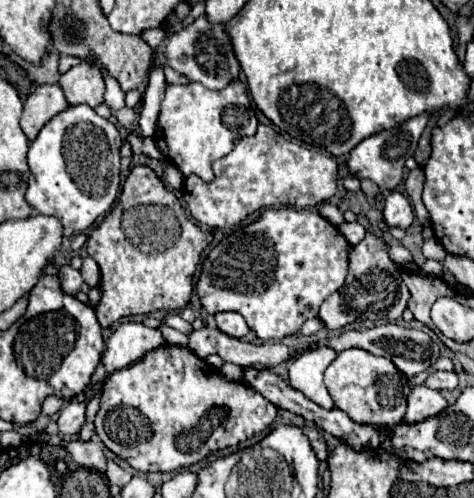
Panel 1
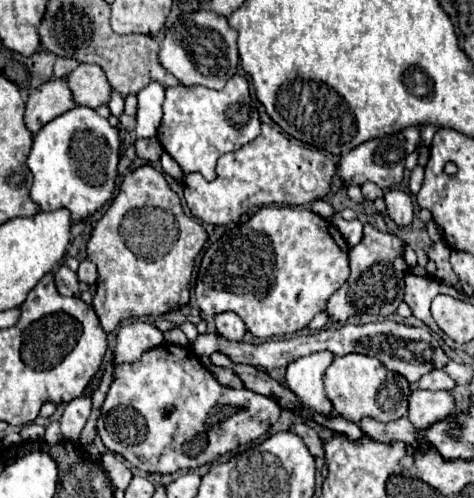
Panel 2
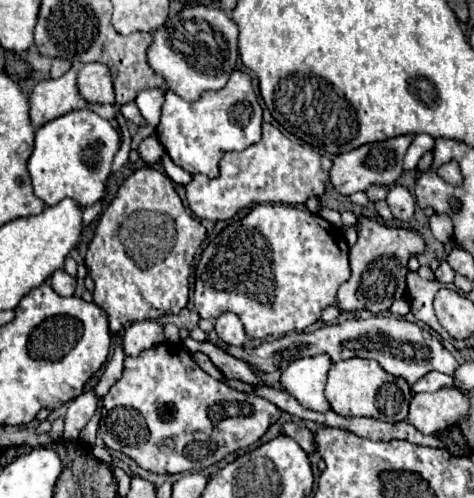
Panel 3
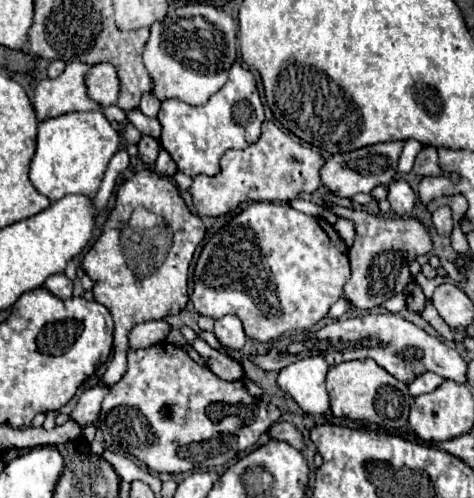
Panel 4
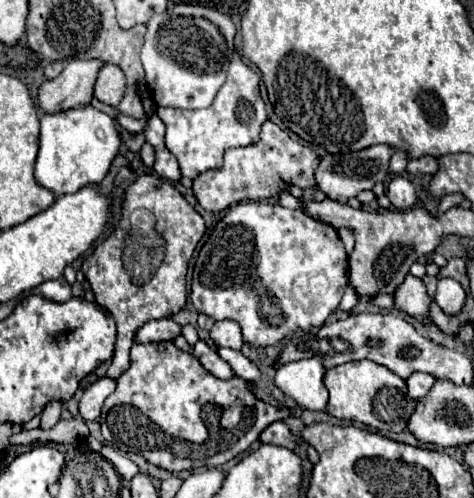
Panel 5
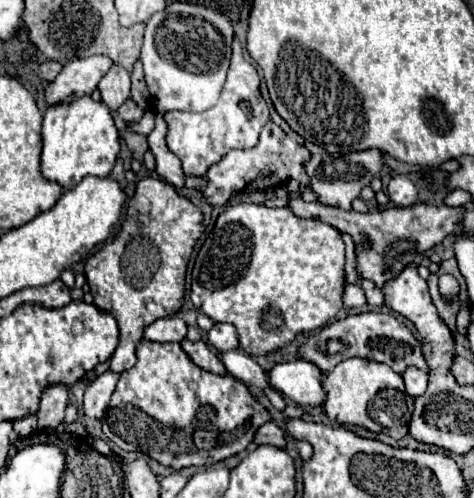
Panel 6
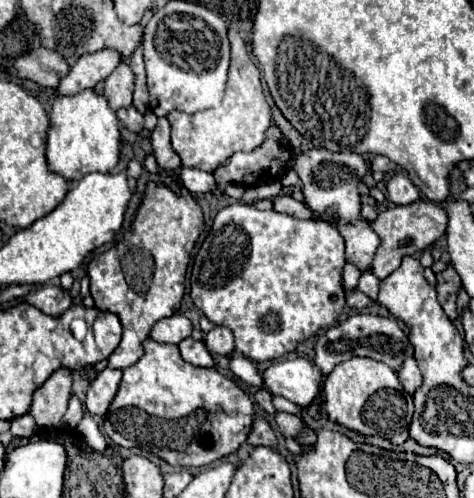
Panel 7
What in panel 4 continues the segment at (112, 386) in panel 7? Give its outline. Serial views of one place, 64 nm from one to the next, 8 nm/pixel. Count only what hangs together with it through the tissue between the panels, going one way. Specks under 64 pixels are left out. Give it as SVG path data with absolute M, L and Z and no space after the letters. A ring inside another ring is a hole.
M98 384L98 386L86 390L86 392L80 396L80 400L78 400L78 404L76 404L74 412L72 412L72 418L74 418L80 426L86 426L86 424L96 422L96 418L98 418L98 414L100 414L100 404L102 404L102 400L104 400L104 396L106 396L108 392L110 392L110 388L108 388L106 384L102 384L102 386Z

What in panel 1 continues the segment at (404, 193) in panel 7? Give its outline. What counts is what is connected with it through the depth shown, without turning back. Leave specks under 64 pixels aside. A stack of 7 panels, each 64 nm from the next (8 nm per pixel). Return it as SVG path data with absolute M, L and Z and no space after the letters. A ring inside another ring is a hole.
M394 190L384 200L384 218L386 218L388 226L398 226L398 228L406 230L414 220L414 210L412 210L410 200L404 194Z

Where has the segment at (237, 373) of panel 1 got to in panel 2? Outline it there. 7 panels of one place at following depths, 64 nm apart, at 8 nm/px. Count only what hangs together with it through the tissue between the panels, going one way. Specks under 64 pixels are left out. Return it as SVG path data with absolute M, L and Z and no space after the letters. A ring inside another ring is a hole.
M208 356L199 357L199 360L222 385L236 389L244 387L243 382L233 370L213 365Z

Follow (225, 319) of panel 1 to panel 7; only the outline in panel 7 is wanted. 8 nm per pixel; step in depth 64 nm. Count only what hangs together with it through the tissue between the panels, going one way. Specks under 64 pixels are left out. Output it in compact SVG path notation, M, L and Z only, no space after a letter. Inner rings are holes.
M216 326L206 334L204 344L212 356L230 356L234 352L234 334L228 328Z

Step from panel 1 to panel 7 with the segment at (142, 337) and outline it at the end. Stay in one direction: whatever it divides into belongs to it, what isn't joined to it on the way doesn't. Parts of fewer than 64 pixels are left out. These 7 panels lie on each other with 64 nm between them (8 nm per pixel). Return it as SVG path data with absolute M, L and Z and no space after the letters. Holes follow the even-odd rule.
M174 314L170 318L162 318L154 324L150 336L156 342L170 342L178 344L192 334L192 322L184 314Z

